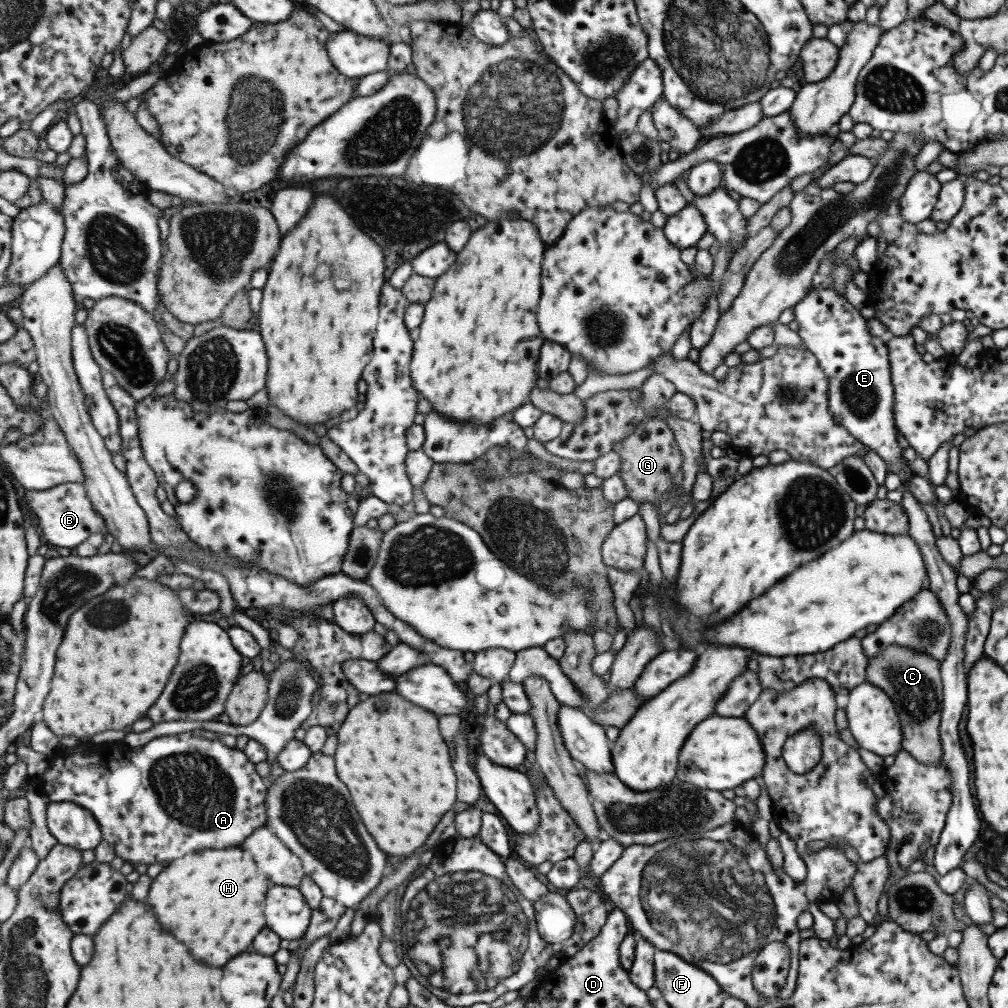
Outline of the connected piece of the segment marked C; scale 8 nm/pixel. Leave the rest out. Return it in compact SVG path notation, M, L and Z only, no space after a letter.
M890 644L884 646L874 657L867 659L865 667L865 681L883 690L887 698L891 700L901 729L901 750L905 750L909 756L919 763L933 763L936 765L942 760L942 749L938 735L938 725L941 714L942 683L938 671L939 662L928 654L917 652L909 647Z

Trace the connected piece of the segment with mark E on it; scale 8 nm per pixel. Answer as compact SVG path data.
M830 288L810 290L793 309L795 322L799 325L796 334L799 336L801 344L816 358L817 364L826 376L827 409L833 415L833 420L869 450L876 452L885 462L899 462L903 468L899 474L900 479L907 482L913 472L909 467L910 462L901 457L903 449L899 448L895 440L898 430L894 425L891 408L893 385L890 381L886 342L883 342L882 338L870 336L865 329L867 319L863 319L859 315L859 310L847 303L844 296L839 296Z

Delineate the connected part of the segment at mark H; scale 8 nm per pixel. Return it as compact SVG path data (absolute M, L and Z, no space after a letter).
M243 847L207 849L171 861L153 879L147 902L157 910L157 918L161 918L169 930L179 934L185 926L193 928L193 954L197 954L197 958L213 966L225 966L231 958L245 952L255 936L268 926L265 907L271 884L271 880L260 873L253 855Z

